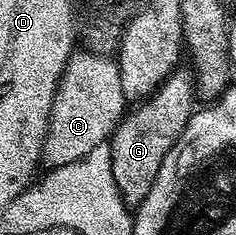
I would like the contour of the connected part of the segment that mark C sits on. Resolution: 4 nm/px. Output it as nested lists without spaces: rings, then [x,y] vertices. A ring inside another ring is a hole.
[[[72,54],[60,77],[47,138],[40,156],[41,166],[48,171],[68,166],[105,144],[123,117],[128,102],[122,91],[122,77],[117,60],[108,55]]]

